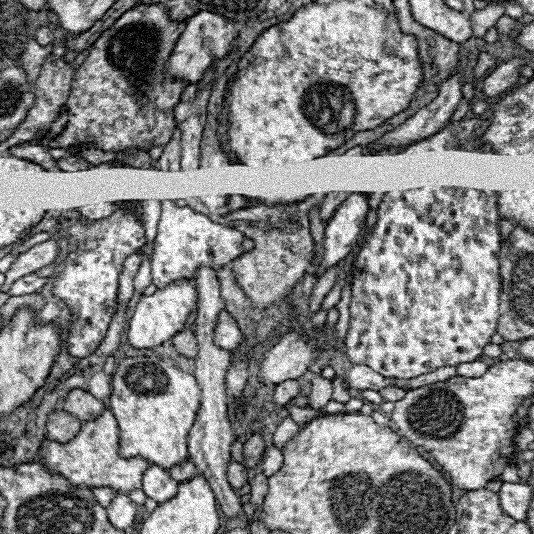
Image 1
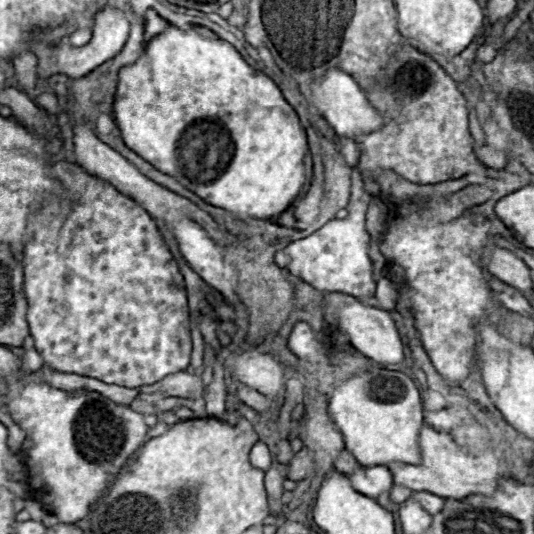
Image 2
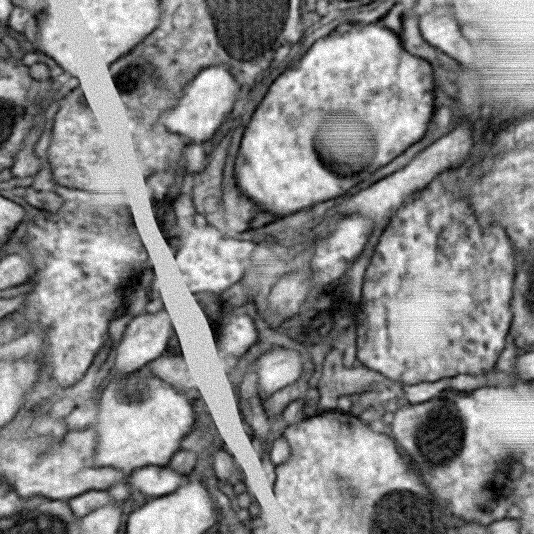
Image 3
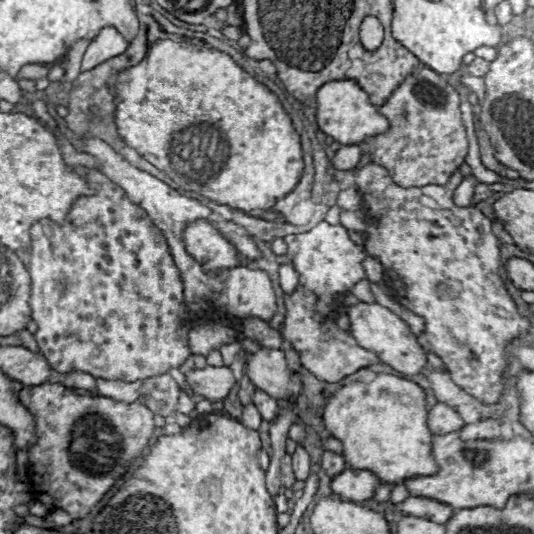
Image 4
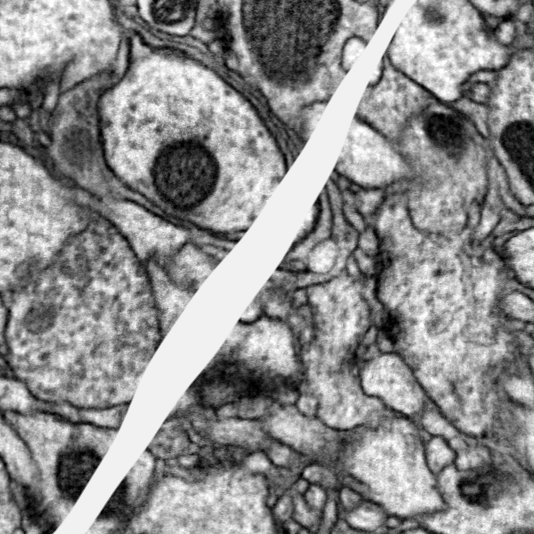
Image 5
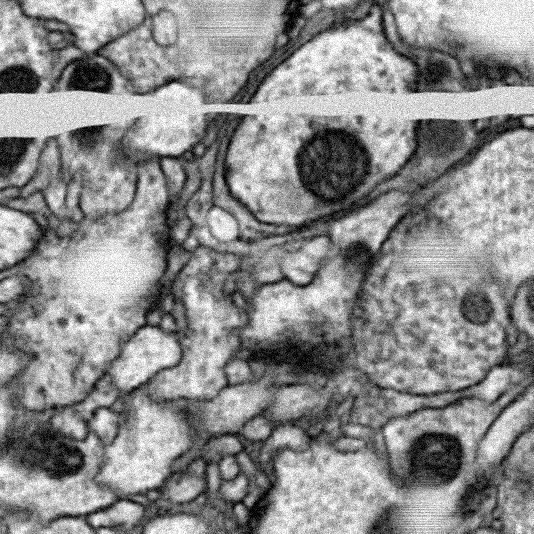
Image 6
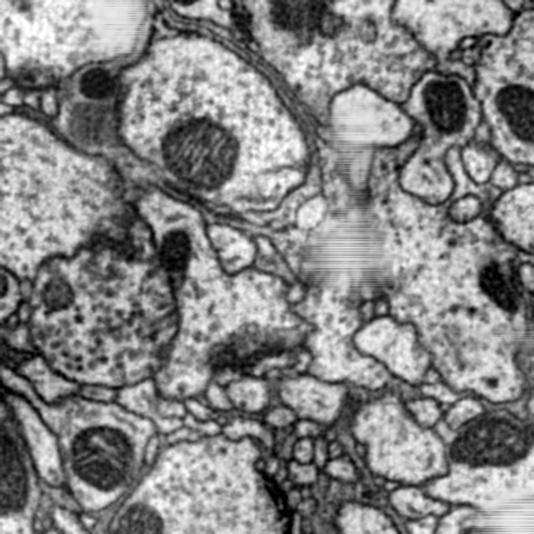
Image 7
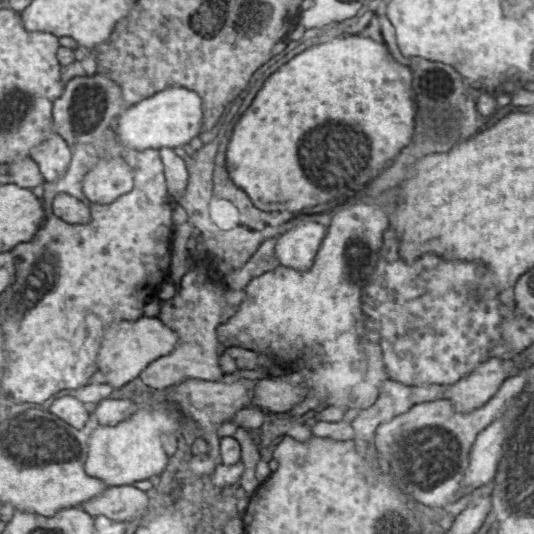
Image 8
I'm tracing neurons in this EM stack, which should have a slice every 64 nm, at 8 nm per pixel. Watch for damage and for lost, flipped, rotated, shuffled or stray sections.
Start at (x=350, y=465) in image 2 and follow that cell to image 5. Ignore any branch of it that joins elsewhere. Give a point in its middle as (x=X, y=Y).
(x=348, y=499)

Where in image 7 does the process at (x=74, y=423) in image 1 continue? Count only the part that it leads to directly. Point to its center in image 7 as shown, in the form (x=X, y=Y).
(x=466, y=410)

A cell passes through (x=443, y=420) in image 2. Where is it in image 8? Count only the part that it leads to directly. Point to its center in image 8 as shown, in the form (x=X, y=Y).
(x=111, y=412)

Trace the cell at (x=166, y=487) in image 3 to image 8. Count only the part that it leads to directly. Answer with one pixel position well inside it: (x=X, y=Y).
(x=200, y=466)

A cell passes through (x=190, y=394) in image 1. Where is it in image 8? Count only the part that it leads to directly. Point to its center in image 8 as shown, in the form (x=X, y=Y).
(x=120, y=455)

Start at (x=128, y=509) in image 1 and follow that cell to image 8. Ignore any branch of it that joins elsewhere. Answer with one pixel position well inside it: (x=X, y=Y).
(x=107, y=533)

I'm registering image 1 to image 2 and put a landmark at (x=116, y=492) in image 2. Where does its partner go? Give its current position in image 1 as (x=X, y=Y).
(x=421, y=469)

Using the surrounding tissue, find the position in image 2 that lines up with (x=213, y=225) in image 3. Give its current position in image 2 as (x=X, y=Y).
(x=328, y=220)

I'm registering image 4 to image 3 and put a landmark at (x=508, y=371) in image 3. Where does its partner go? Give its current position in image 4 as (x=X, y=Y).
(x=31, y=366)

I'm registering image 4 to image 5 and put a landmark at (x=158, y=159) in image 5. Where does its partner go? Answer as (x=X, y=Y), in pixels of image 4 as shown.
(x=170, y=135)

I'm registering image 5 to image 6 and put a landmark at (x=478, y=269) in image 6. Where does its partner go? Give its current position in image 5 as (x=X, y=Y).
(x=41, y=279)

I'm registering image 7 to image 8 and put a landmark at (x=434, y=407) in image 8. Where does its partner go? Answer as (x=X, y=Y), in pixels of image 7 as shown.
(x=99, y=407)

